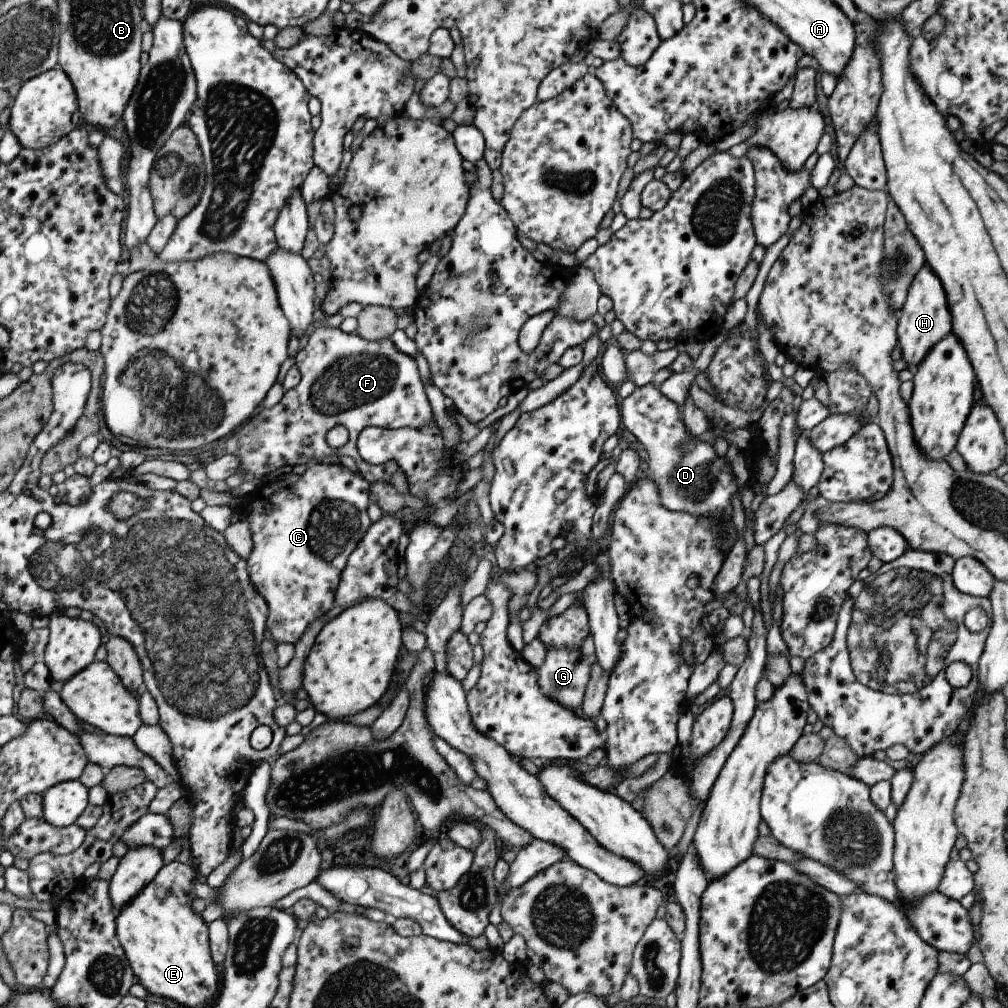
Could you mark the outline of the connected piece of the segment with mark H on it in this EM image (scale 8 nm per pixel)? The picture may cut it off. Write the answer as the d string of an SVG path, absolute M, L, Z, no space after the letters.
M922 266L922 270L916 274L912 286L908 288L908 298L897 312L898 344L901 346L901 356L908 369L917 368L922 364L928 352L932 350L944 338L952 332L952 315L948 310L946 294L942 288L940 278L932 272L932 268Z

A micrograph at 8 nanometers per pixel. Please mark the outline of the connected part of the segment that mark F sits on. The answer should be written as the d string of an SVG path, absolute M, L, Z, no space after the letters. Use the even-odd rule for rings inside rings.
M318 323L315 332L310 336L308 344L297 352L296 363L301 372L297 386L285 391L282 400L272 408L261 407L258 412L232 435L224 448L228 454L240 458L240 470L243 481L254 478L273 477L288 471L296 464L318 464L322 458L330 456L350 456L357 464L360 475L372 485L374 482L390 482L394 472L398 472L398 463L388 460L379 465L369 465L364 461L356 448L358 434L368 426L382 429L422 428L432 422L432 407L426 397L424 385L418 374L415 358L399 350L390 338L382 338L372 342L358 336L358 333L345 333L340 327L330 328ZM340 424L349 432L348 442L333 449L326 442L326 434Z

